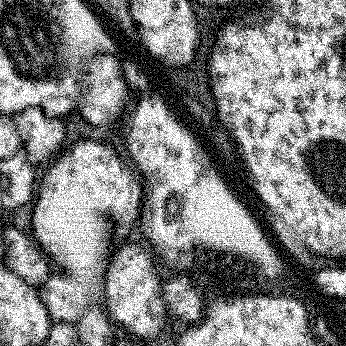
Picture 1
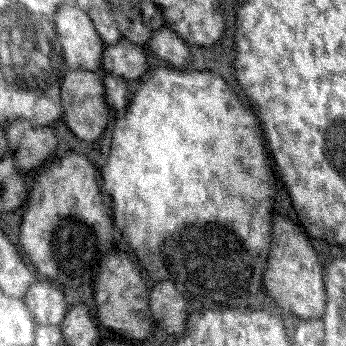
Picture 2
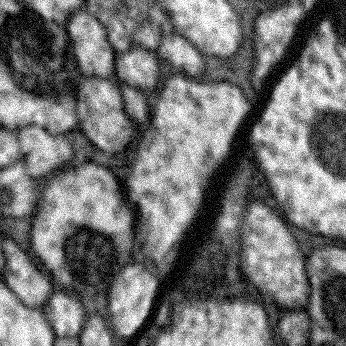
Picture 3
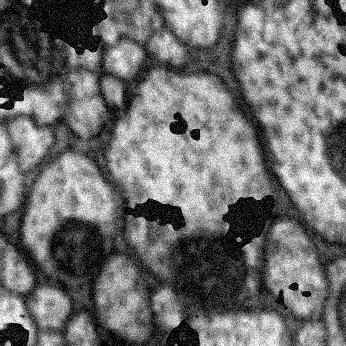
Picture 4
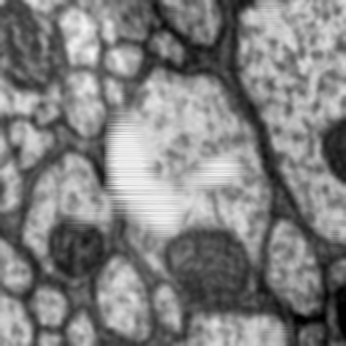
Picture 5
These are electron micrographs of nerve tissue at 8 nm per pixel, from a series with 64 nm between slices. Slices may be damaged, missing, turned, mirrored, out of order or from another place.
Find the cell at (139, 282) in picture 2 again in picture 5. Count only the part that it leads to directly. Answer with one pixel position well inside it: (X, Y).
(122, 298)

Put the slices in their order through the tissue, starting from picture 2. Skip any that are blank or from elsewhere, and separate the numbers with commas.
2, 3, 5, 4, 1

